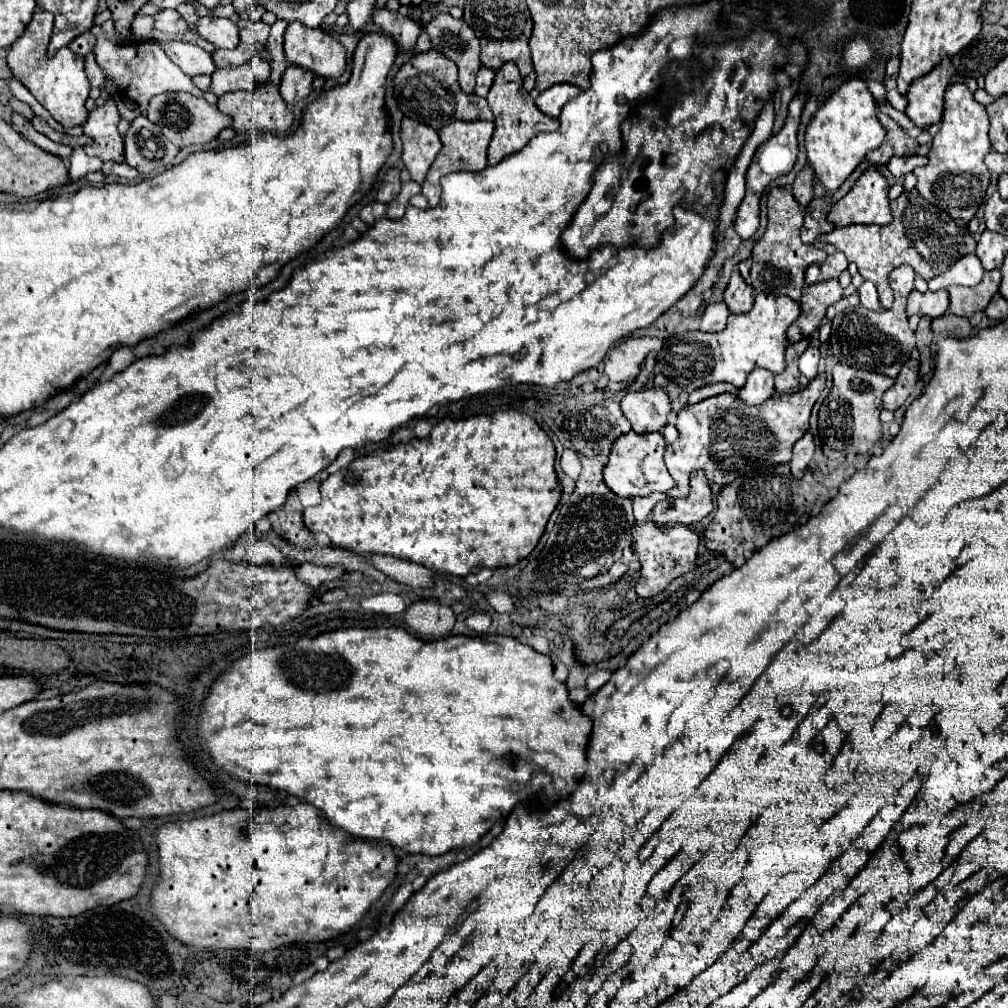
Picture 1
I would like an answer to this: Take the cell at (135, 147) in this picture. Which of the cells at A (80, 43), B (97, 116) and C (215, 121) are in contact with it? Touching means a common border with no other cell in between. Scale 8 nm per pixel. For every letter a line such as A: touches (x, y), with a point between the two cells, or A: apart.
A: apart
B: touches (123, 148)
C: touches (160, 131)

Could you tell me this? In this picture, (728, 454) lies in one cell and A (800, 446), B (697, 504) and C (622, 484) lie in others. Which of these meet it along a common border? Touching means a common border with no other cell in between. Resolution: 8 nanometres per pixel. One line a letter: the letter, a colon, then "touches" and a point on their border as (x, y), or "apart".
A: touches (794, 444)
B: touches (689, 483)
C: touches (667, 469)

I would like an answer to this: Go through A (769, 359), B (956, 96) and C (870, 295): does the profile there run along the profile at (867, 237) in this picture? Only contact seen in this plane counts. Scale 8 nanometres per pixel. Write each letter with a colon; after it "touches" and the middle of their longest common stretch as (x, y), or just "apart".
A: apart
B: touches (939, 206)
C: touches (876, 291)

